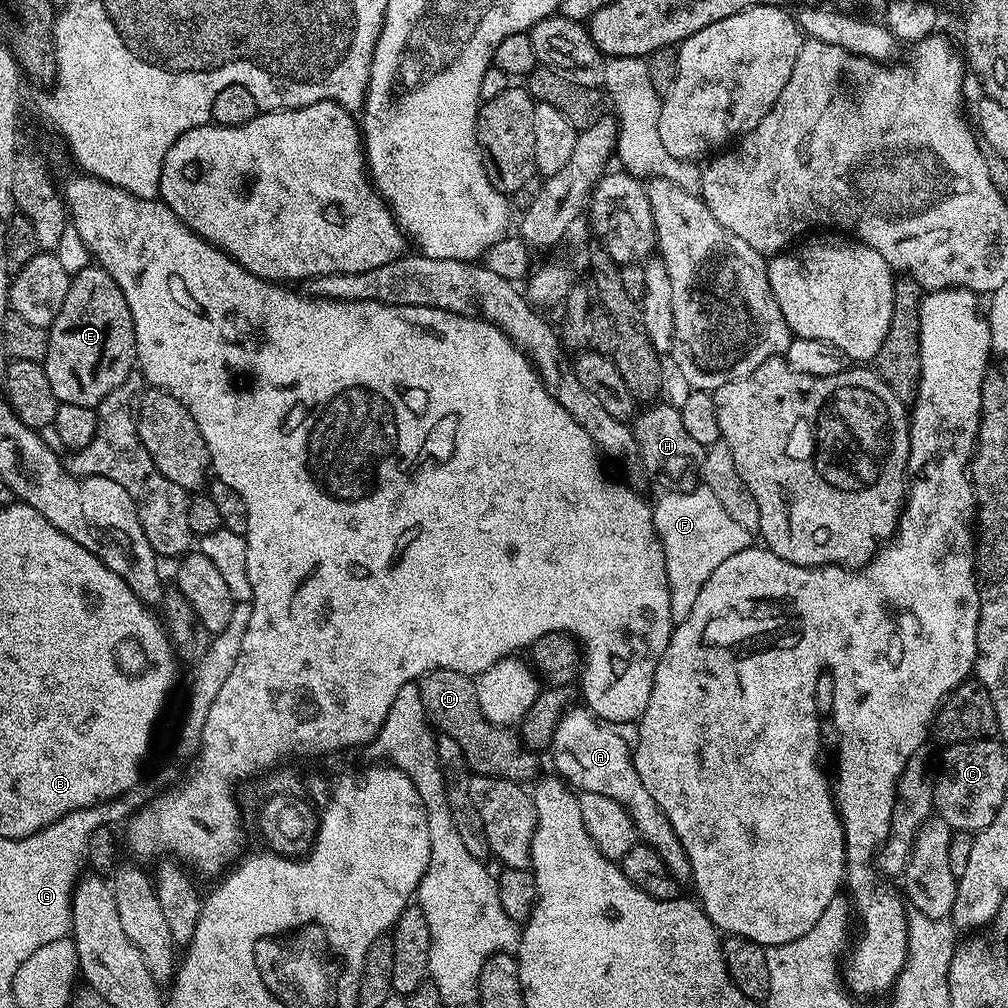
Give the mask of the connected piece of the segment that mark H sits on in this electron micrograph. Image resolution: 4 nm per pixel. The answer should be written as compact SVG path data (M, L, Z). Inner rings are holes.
M653 403L651 406L639 413L634 420L634 431L636 434L636 447L638 449L638 460L644 463L648 476L656 484L661 484L661 489L669 492L689 492L698 487L702 480L702 469L704 466L705 445L698 443L692 435L682 426L682 414L679 407L668 404Z

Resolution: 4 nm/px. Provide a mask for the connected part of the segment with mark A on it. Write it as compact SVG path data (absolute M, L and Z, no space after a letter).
M569 707L557 723L554 730L550 754L556 763L555 771L573 789L580 792L606 794L606 798L614 798L630 814L636 827L637 837L649 844L666 862L668 872L676 880L684 882L692 875L690 862L686 858L686 850L682 850L682 842L678 842L678 834L674 834L674 826L662 814L662 810L646 794L646 786L642 786L642 778L638 778L638 770L632 764L633 749L619 736L615 727L601 722L588 711L587 707Z

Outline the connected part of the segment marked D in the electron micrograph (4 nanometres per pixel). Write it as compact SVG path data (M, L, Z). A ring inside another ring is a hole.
M435 668L420 677L418 683L422 694L422 706L429 721L443 735L454 738L454 742L462 746L462 754L475 775L501 776L504 780L517 782L537 779L537 753L526 748L512 728L497 728L482 714L473 677L463 676L454 670Z

